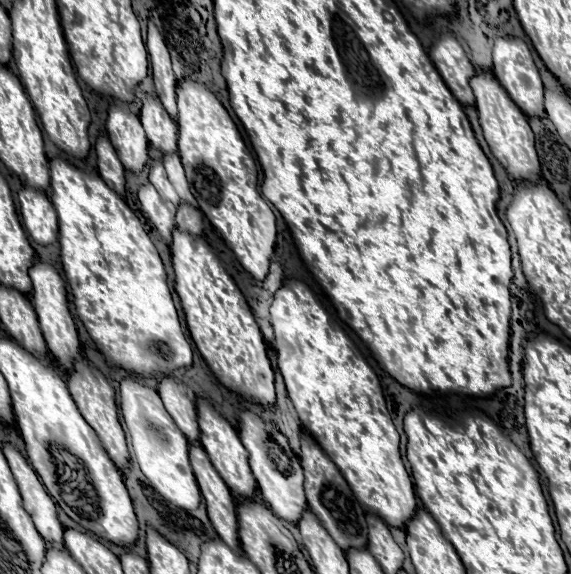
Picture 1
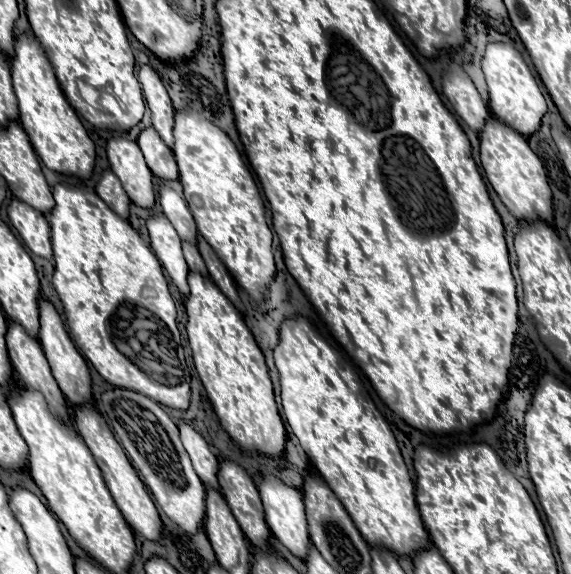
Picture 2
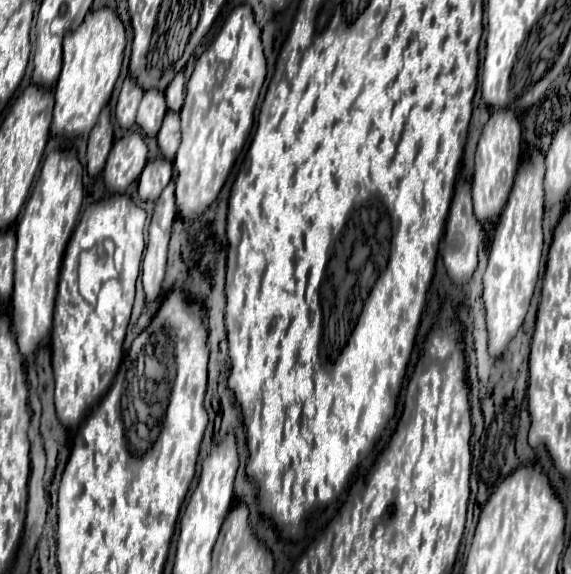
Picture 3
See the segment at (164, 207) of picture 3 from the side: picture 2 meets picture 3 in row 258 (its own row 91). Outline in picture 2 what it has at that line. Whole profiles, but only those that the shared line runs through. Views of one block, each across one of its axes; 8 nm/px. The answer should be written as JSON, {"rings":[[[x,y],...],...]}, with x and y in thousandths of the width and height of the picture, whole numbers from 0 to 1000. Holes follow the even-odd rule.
{"rings":[[[249,115],[242,125],[242,139],[249,146],[249,164],[266,195],[266,220],[280,233],[280,240],[301,254],[301,223],[305,223],[305,188],[294,171],[294,160],[280,139],[280,132],[263,118]]]}

